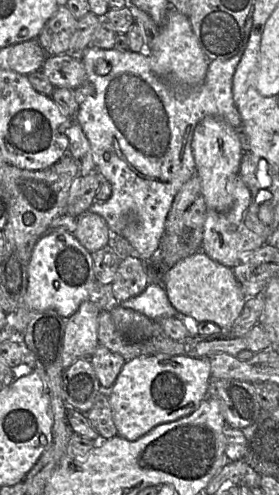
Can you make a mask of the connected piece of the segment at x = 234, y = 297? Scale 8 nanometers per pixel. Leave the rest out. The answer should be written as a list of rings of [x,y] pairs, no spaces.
[[[197,251],[171,267],[164,289],[171,305],[179,313],[192,317],[198,323],[213,322],[222,331],[231,328],[247,300],[232,269],[215,262],[203,251]]]

